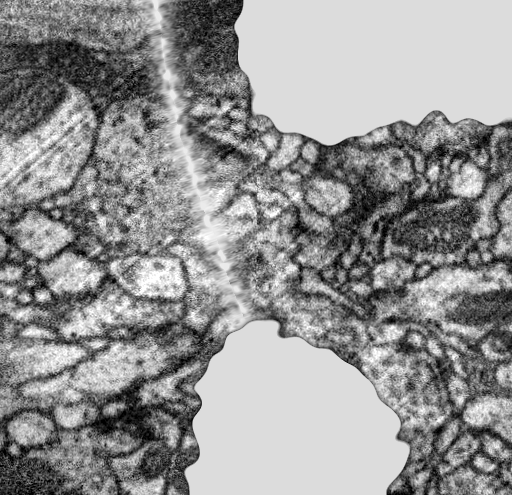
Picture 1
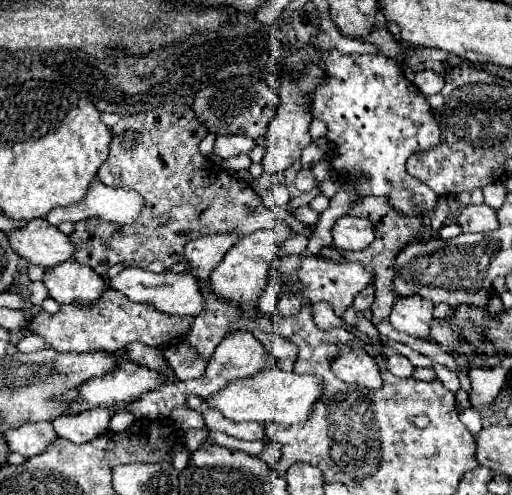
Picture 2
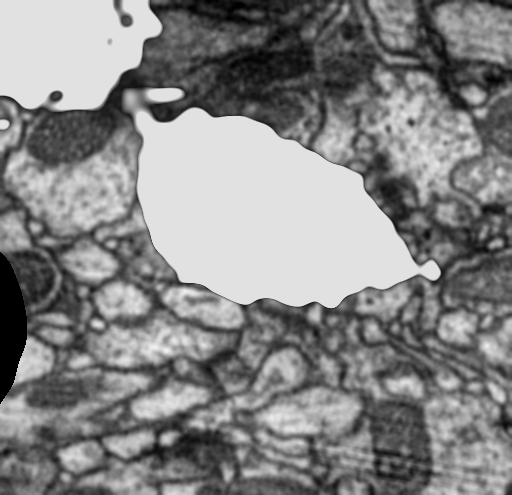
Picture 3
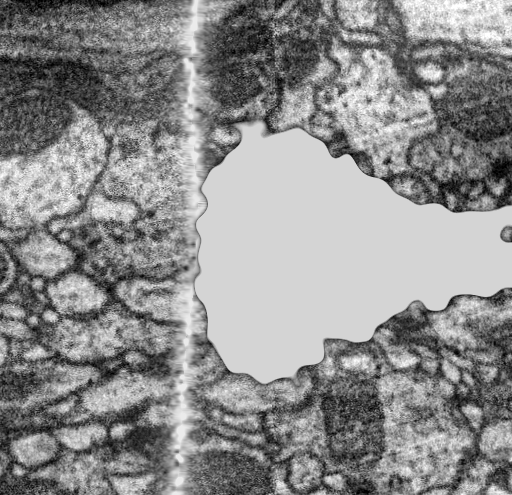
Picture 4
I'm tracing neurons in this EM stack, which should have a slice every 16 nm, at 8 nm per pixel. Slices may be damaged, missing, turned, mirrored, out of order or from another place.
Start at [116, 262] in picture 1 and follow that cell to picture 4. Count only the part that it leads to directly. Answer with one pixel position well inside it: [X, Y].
[170, 301]

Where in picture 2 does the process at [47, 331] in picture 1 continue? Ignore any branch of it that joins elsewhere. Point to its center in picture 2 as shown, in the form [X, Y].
[31, 343]

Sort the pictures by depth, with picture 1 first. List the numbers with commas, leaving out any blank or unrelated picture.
1, 4, 3, 2

